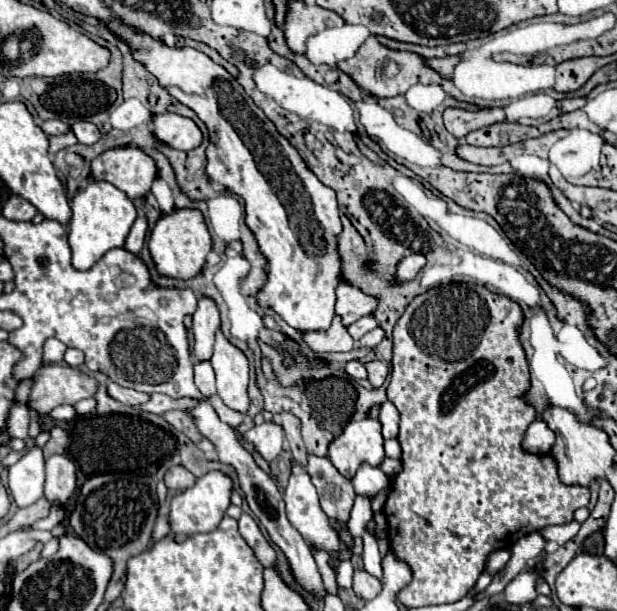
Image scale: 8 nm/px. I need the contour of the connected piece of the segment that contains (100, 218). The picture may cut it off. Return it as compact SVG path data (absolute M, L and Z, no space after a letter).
M93 176L87 178L87 186L71 200L69 246L73 252L73 266L77 270L89 270L107 250L123 246L135 218L137 210L125 192L105 180L95 180Z

